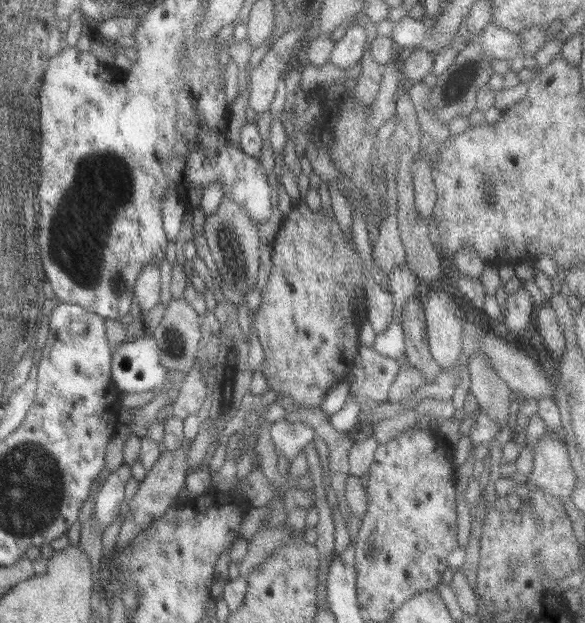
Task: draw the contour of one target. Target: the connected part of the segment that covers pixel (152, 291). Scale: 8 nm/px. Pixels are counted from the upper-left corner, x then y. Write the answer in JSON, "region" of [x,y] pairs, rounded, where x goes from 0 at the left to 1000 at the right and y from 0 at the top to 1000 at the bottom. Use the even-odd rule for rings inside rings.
{"region":[[[250,424],[236,437],[221,493],[221,502],[229,512],[238,512],[241,504],[272,486],[270,443],[272,437],[267,424]]]}

